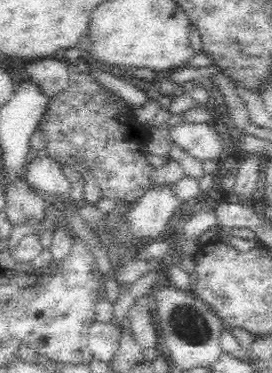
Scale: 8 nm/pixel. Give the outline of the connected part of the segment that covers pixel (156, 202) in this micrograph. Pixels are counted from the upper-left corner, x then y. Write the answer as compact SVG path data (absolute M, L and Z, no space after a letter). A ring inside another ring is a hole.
M170 185L166 187L155 187L145 191L141 198L138 198L138 204L119 222L127 220L129 232L135 239L157 240L165 230L169 218L175 214L181 201L173 195L173 189Z

